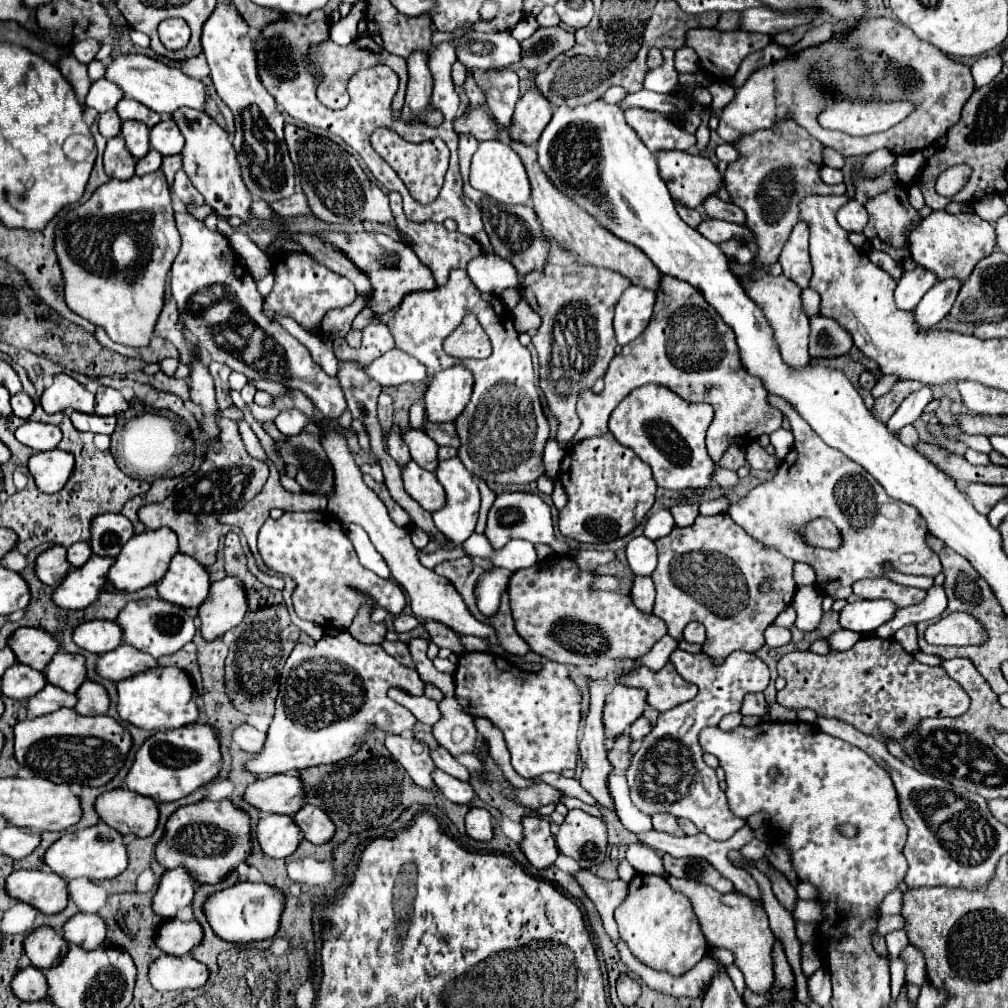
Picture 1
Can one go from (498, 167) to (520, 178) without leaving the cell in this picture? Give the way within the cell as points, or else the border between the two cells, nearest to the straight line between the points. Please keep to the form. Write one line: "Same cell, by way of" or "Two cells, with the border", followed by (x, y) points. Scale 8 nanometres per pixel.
Same cell, by way of (509, 172)

